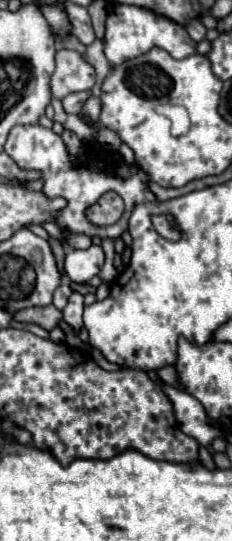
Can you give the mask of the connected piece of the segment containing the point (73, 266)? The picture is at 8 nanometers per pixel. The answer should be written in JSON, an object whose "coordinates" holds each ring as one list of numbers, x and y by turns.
{"coordinates":[[91,245,87,251,71,249,65,257,65,273,75,283,87,283,91,277,99,275,103,259,105,255,99,245]]}

